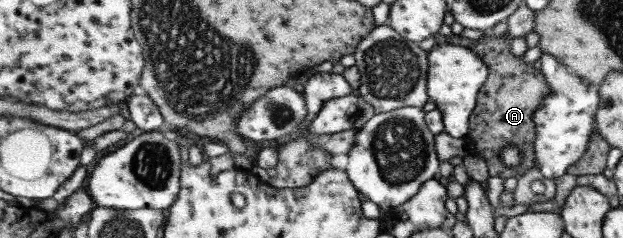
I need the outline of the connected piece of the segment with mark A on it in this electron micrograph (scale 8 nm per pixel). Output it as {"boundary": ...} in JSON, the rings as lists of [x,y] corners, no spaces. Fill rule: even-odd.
{"boundary":[[[487,32],[484,37],[473,41],[473,50],[489,65],[489,78],[485,83],[483,90],[480,92],[476,110],[472,114],[472,131],[467,136],[468,141],[468,153],[478,155],[482,157],[488,166],[488,172],[491,177],[515,178],[521,179],[527,170],[531,170],[533,167],[537,167],[536,160],[536,138],[537,138],[537,123],[535,114],[537,108],[540,108],[541,102],[553,92],[551,85],[543,69],[537,69],[533,66],[533,63],[523,62],[522,56],[515,56],[511,52],[511,42],[513,42],[513,36],[509,33],[496,37],[491,35],[491,32]],[[505,145],[519,145],[519,149],[523,151],[523,164],[515,166],[515,168],[509,168],[503,160],[501,160],[501,149]]]}

